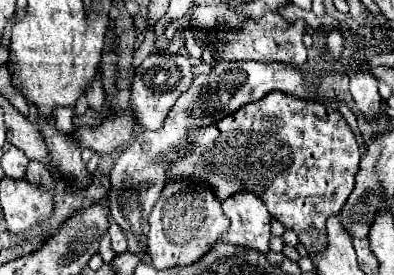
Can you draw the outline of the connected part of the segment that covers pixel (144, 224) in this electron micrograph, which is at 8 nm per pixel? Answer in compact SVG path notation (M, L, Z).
M218 62L214 64L210 74L196 76L190 88L182 92L178 102L172 106L162 130L156 130L156 132L142 130L134 138L134 142L128 144L128 148L120 154L120 158L110 170L110 194L108 194L110 216L124 230L128 238L128 250L146 252L150 210L154 208L154 202L158 200L158 194L162 192L162 186L166 182L166 166L174 162L176 158L182 158L182 154L188 154L190 130L210 126L230 116L244 104L256 102L276 90L298 96L298 98L312 96L316 92L318 82L320 82L320 76L306 74L294 68L292 64L282 64L282 62L270 62L270 64L266 62Z

